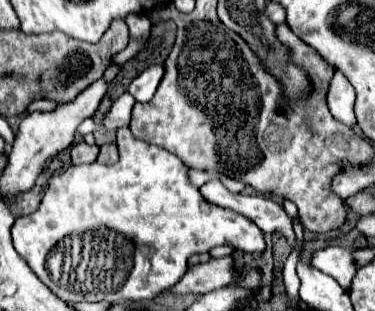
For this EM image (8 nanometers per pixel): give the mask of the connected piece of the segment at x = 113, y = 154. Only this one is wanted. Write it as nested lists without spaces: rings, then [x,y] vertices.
[[[104,144],[102,150],[100,150],[100,156],[98,156],[98,162],[112,164],[116,160],[118,160],[118,148],[116,148],[116,144]]]

